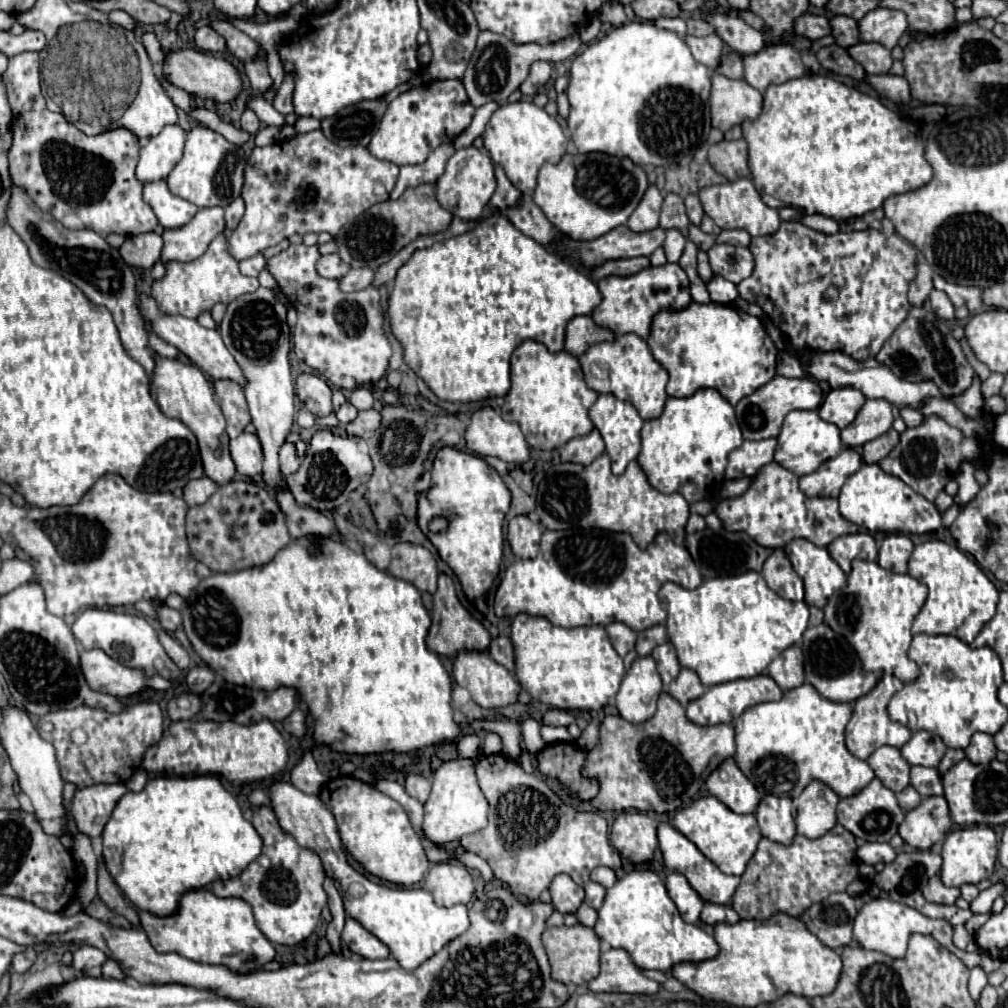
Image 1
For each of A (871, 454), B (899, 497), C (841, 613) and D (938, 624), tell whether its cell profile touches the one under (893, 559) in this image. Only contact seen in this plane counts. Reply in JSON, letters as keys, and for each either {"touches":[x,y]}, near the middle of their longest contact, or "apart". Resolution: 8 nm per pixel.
{"A":"apart","B":{"touches":[897,533]},"C":{"touches":[890,570]},"D":{"touches":[909,558]}}

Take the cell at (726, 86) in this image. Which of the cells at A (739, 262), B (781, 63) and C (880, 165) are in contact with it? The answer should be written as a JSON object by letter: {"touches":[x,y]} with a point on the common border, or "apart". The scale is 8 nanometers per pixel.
{"A":"apart","B":{"touches":[752,86]},"C":{"touches":[758,115]}}

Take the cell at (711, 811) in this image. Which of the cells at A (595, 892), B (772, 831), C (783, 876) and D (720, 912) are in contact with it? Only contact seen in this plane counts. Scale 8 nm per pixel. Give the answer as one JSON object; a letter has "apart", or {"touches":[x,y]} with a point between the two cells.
{"A":"apart","B":{"touches":[758,825]},"C":{"touches":[751,856]},"D":"apart"}

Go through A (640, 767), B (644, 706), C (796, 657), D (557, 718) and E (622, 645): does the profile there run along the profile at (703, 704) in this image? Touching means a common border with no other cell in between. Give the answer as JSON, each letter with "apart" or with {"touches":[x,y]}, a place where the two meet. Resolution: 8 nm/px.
{"A":{"touches":[703,724]},"B":"apart","C":{"touches":[775,682]},"D":"apart","E":"apart"}

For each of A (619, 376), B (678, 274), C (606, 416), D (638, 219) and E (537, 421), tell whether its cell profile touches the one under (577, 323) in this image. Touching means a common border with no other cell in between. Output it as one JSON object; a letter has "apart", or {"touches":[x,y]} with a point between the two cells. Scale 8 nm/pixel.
{"A":{"touches":[596,343]},"B":{"touches":[602,325]},"C":"apart","D":"apart","E":{"touches":[570,353]}}

